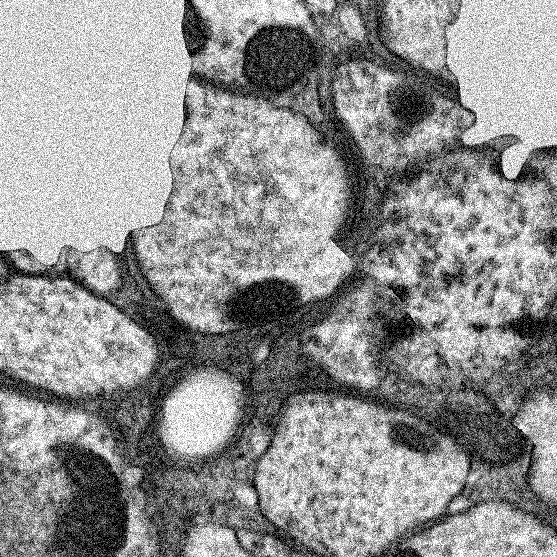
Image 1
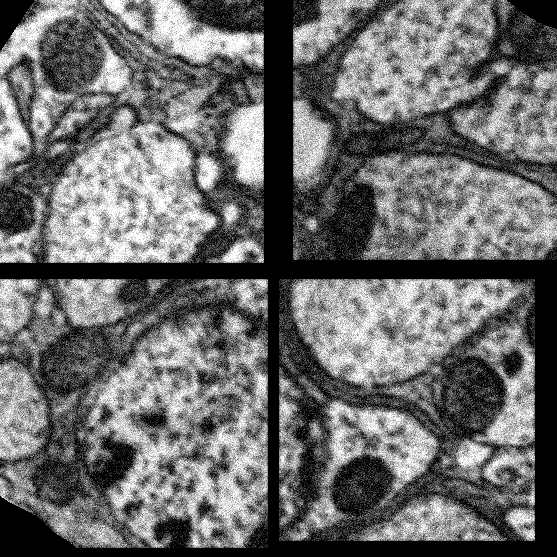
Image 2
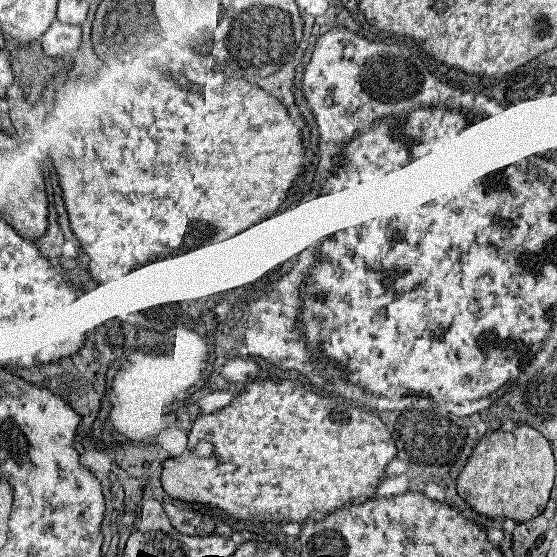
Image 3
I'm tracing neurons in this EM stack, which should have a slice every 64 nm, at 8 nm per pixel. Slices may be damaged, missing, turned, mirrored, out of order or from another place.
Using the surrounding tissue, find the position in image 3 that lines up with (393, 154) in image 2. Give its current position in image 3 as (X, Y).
(98, 272)

